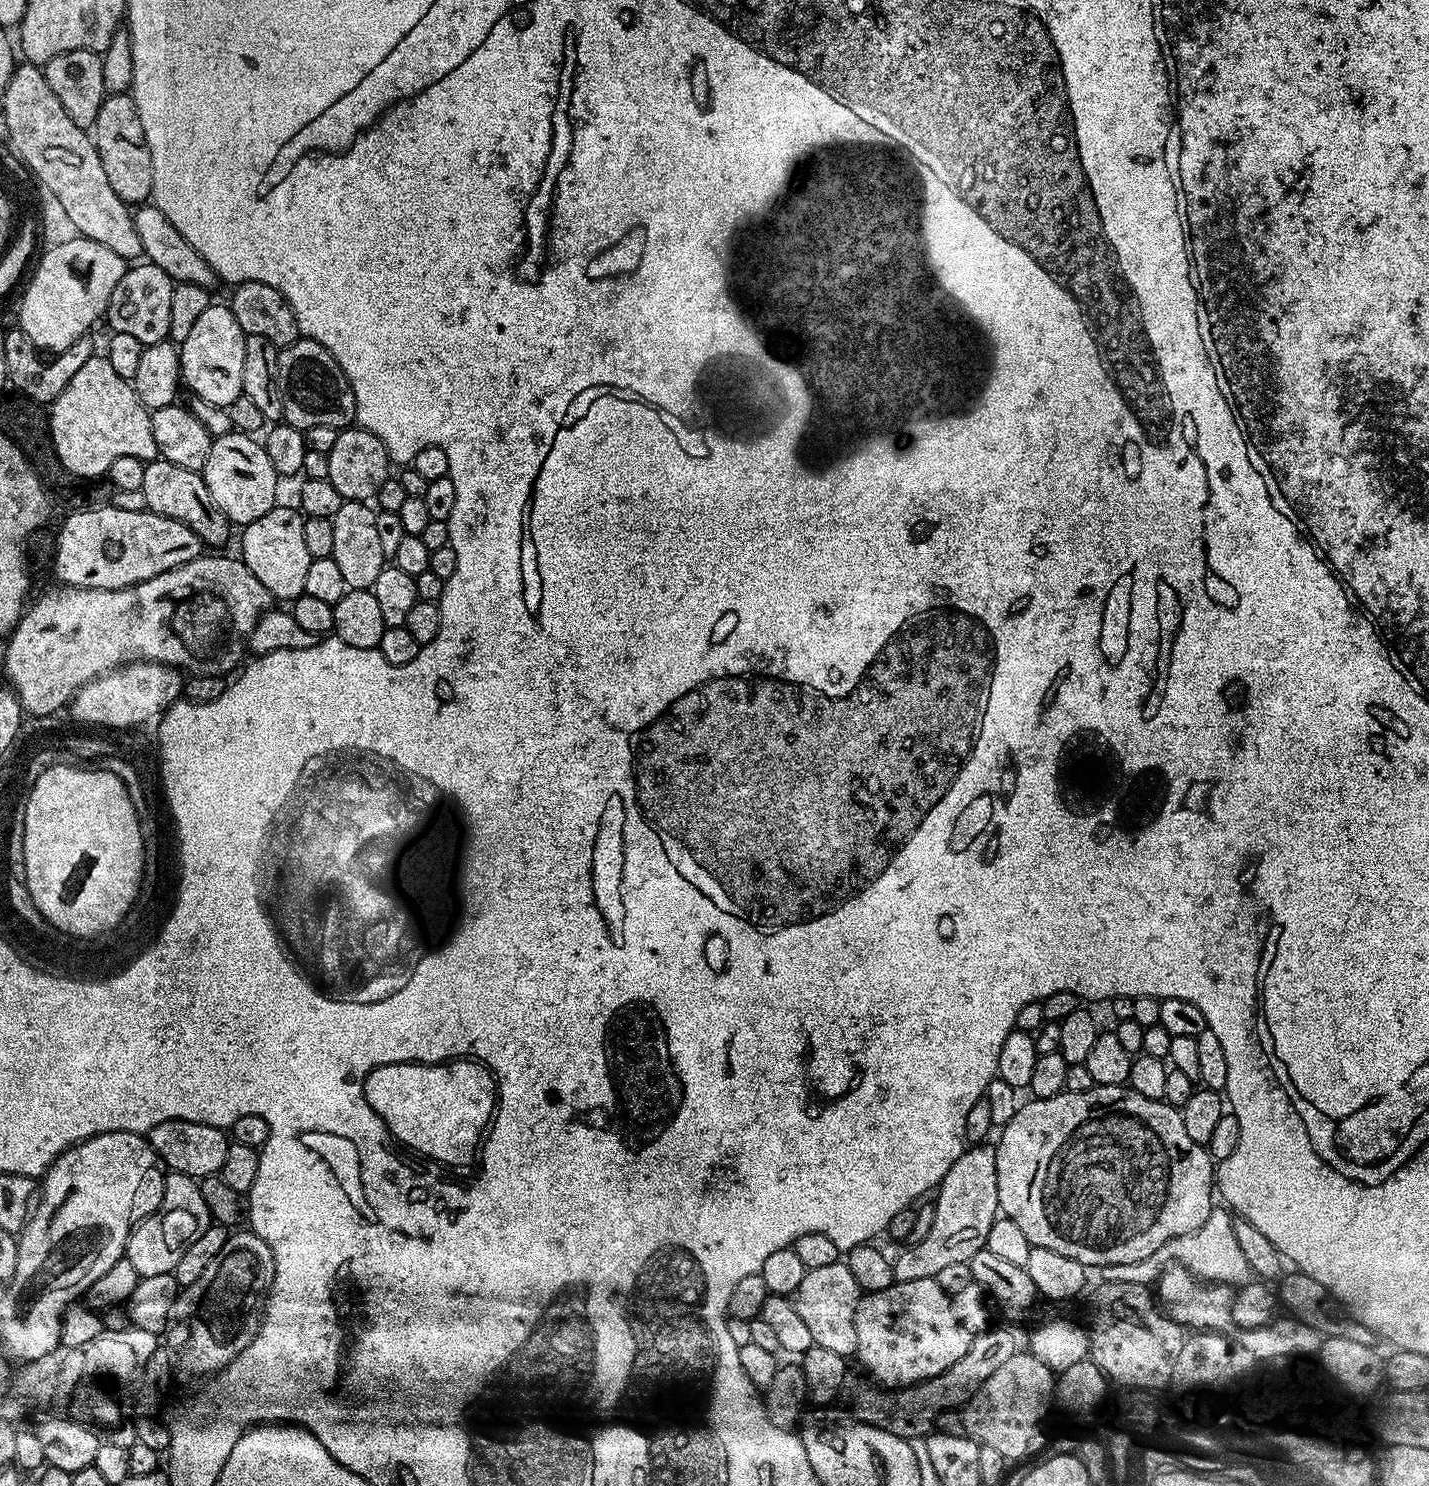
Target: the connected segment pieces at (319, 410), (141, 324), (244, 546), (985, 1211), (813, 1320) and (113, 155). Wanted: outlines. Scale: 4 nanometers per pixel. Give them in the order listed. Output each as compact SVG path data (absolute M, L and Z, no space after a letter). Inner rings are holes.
M299 338L292 345L281 347L275 354L274 375L278 378L279 395L284 396L288 403L286 423L301 430L310 426L334 426L343 430L356 424L354 390L326 346Z
M136 262L131 265L125 271L122 282L118 282L118 286L114 286L114 294L110 294L110 302L108 303L108 311L106 313L106 324L109 324L109 329L112 332L117 332L118 334L131 334L133 338L138 338L138 342L143 344L153 344L154 342L162 342L163 340L169 339L169 330L170 330L170 300L173 297L174 293L174 281L168 277L166 270L158 270L158 266L147 262Z
M274 507L262 514L262 518L243 525L239 555L250 574L254 574L254 578L258 578L258 582L262 582L277 601L291 602L304 595L306 573L310 571L313 559L310 551L306 550L304 522L305 517L299 511Z
M988 1142L965 1147L958 1162L946 1170L946 1176L935 1189L934 1223L930 1225L926 1238L917 1244L908 1244L905 1252L892 1260L897 1281L931 1280L949 1265L967 1264L974 1254L984 1249L990 1226L994 1226L999 1212L995 1147Z
M847 1263L834 1266L818 1266L808 1269L806 1278L802 1278L802 1286L798 1286L794 1303L798 1314L810 1329L812 1343L826 1350L851 1357L858 1346L858 1326L856 1319L860 1313L862 1293L858 1282L854 1282L854 1274L850 1274Z
M111 93L105 97L94 125L94 139L98 158L102 158L102 170L108 168L106 179L114 194L129 206L143 205L152 195L152 159L142 118L138 118L136 102L129 93Z

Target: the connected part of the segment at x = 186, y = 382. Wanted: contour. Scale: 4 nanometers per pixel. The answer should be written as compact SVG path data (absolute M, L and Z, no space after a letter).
M212 302L202 311L186 340L178 344L180 349L180 378L185 389L188 388L197 400L205 400L219 408L227 408L234 398L238 398L244 391L244 371L248 368L248 344L242 326L232 313L227 303Z

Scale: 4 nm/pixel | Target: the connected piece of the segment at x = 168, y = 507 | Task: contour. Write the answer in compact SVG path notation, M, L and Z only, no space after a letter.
M159 458L147 461L144 470L140 492L146 498L147 511L182 522L182 526L198 534L201 545L208 547L209 544L212 547L209 549L219 549L216 548L219 544L227 542L228 535L234 531L233 525L226 518L226 514L218 510L218 502L210 498L210 490L200 472L191 472L182 466L174 466L174 462Z

